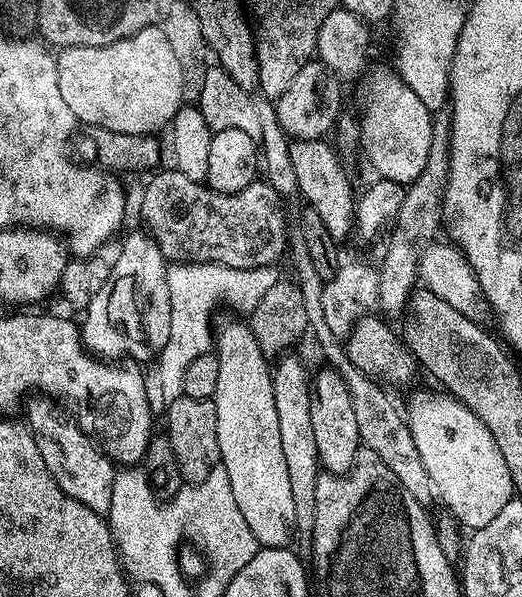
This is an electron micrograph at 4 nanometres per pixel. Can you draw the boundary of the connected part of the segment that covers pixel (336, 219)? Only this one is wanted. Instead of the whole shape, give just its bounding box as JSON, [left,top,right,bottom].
[289,139,356,242]

